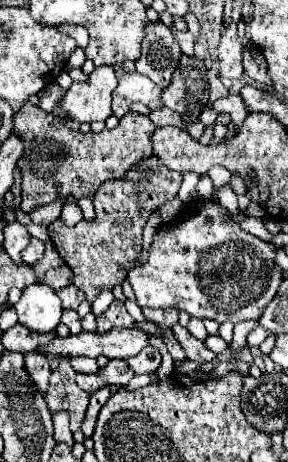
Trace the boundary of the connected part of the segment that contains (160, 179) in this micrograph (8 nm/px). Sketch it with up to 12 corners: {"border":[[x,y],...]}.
{"border":[[150,156],[92,196],[50,240],[94,302],[122,284],[150,214],[182,174]]}

